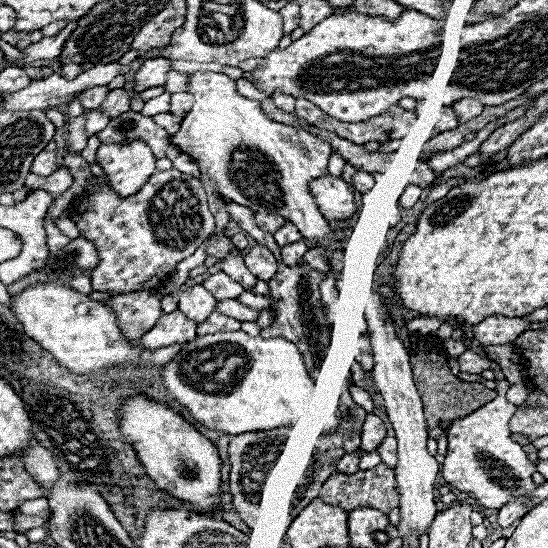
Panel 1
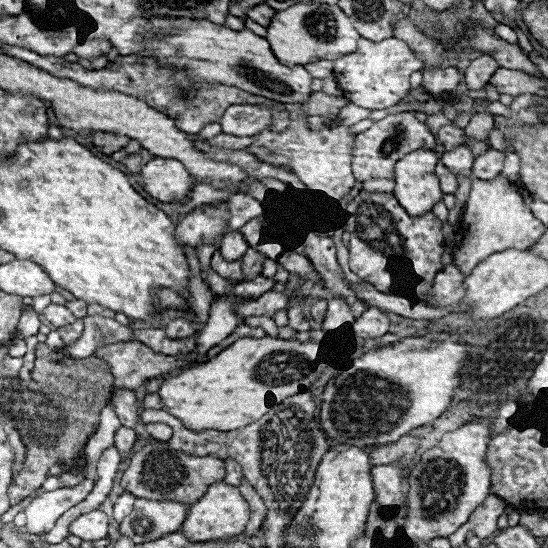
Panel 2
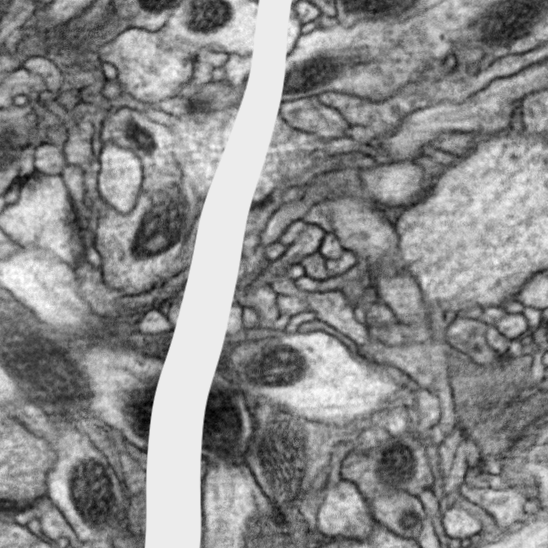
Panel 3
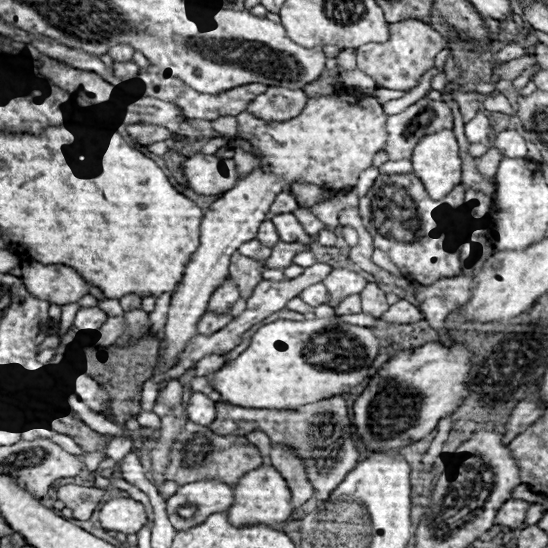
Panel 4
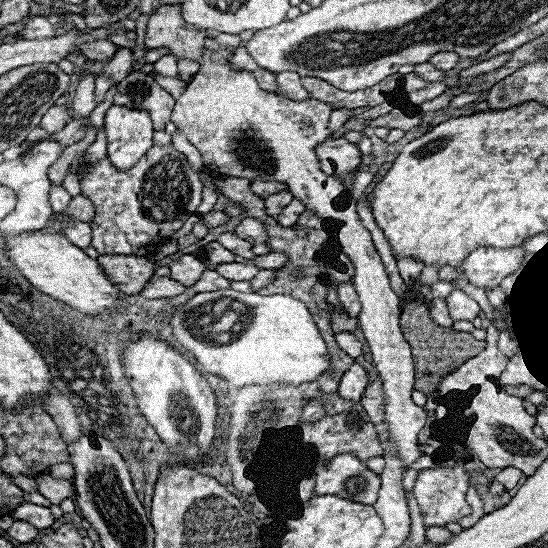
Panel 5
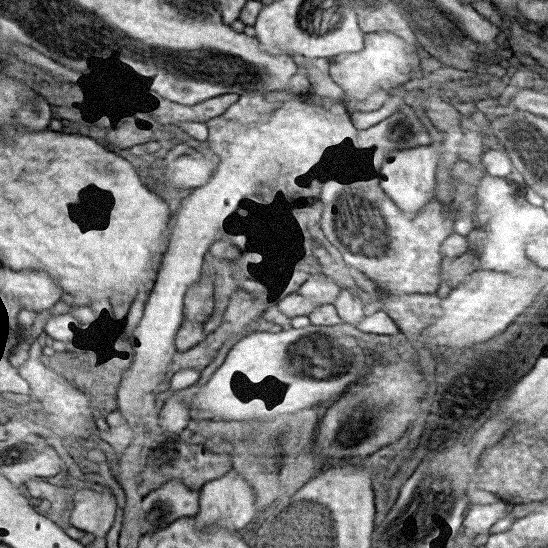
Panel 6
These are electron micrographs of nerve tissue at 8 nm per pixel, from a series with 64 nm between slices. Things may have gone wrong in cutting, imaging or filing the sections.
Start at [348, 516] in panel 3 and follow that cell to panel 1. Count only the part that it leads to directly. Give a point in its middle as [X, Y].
[319, 524]

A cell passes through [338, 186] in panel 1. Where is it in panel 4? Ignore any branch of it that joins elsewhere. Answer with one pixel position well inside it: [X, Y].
[208, 175]

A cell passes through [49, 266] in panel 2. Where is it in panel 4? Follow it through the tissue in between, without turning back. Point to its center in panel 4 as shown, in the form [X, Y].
[77, 196]

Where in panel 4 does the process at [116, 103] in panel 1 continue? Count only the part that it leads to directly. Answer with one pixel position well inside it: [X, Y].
[468, 102]

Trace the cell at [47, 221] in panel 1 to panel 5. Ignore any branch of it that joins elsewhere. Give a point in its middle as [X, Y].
[60, 199]

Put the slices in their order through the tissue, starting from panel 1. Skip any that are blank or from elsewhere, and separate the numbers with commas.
1, 5, 6, 4, 3, 2

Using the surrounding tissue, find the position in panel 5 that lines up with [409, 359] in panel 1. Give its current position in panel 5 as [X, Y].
[397, 302]

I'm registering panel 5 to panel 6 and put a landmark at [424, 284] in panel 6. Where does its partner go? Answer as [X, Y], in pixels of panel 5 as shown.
[110, 246]

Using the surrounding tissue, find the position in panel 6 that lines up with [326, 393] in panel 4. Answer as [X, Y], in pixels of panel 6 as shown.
[299, 402]

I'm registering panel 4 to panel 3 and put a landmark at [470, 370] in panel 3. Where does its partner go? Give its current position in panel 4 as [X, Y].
[125, 364]

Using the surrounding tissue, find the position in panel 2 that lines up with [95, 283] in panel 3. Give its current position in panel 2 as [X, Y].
[440, 286]

